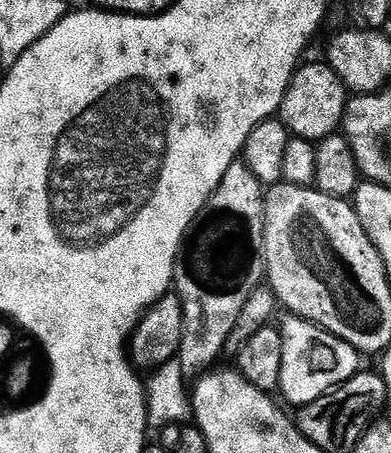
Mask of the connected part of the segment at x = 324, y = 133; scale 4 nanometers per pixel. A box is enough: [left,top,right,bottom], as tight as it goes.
[277,62,349,139]

